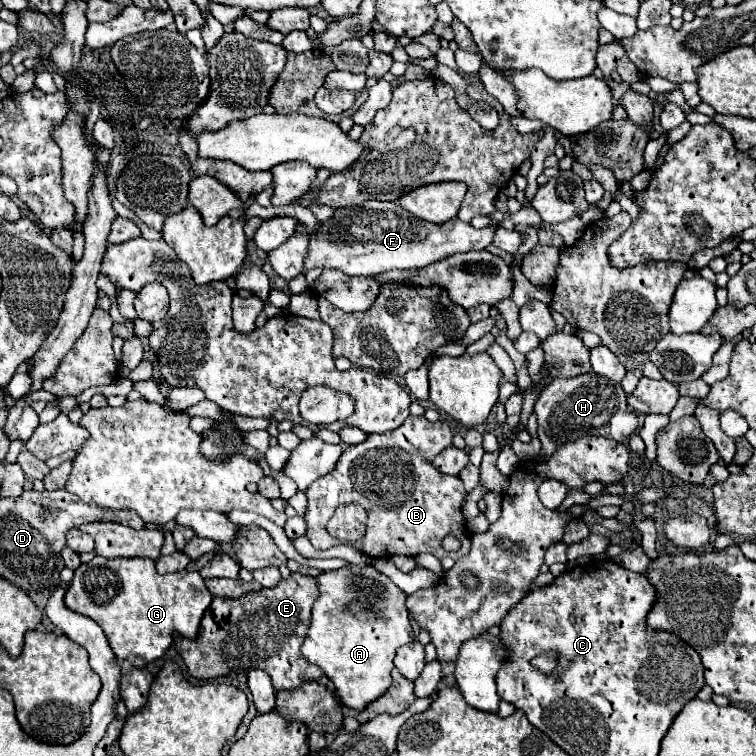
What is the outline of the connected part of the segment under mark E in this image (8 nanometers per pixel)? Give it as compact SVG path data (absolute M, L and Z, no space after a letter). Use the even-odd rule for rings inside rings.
M290 574L288 580L282 580L274 588L262 588L258 592L244 594L236 600L220 600L214 598L210 608L204 612L198 636L196 638L186 638L176 634L174 636L174 646L184 658L190 676L198 680L212 680L218 676L226 676L230 672L250 672L254 668L260 668L270 674L272 684L276 690L292 690L300 688L304 682L312 682L320 676L320 670L312 664L306 662L306 658L300 652L300 644L308 632L310 626L310 610L312 604L318 598L318 588L312 576L302 576L302 574Z

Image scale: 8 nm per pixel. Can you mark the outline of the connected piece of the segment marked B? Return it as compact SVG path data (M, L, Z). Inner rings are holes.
M408 416L400 428L382 432L382 434L372 434L362 444L346 448L338 460L338 466L330 474L312 482L310 488L306 490L306 496L308 496L308 508L304 514L304 520L308 526L306 538L318 550L328 550L336 546L336 540L332 540L332 536L326 532L326 522L330 520L330 514L340 504L354 502L354 504L362 504L370 518L370 528L366 530L366 536L362 536L362 540L356 542L356 548L372 558L390 558L396 554L414 558L422 552L430 552L438 560L442 560L444 556L450 556L454 560L466 556L470 552L470 536L464 530L464 516L460 510L466 498L462 480L458 476L444 476L432 466L432 458L438 456L450 444L452 444L452 430L446 422L428 422L424 416ZM446 534L452 534L460 540L462 544L460 550L456 552L444 550L442 540Z

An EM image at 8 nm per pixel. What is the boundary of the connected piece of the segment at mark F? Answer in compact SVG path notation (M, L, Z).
M376 202L370 206L336 208L328 222L320 222L310 234L304 268L334 268L350 276L376 276L394 268L424 268L456 252L486 250L492 244L494 228L474 228L472 224L448 220L444 224L424 222L402 210L396 202Z

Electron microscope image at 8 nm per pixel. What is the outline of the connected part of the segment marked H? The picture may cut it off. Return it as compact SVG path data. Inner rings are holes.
M588 372L576 378L554 378L538 396L534 404L534 414L538 418L538 438L544 448L552 452L552 446L572 442L582 436L606 436L620 444L638 428L636 412L628 410L626 392L614 380L606 380L596 372Z

